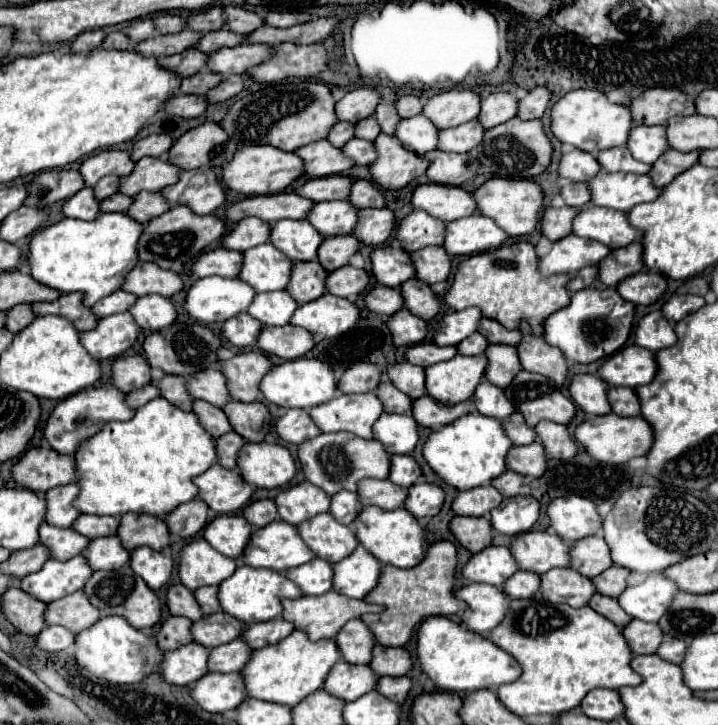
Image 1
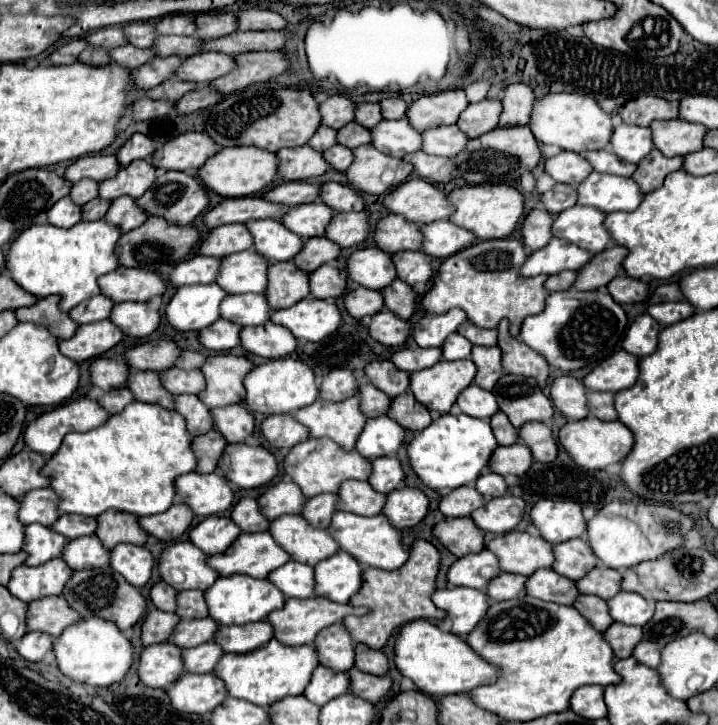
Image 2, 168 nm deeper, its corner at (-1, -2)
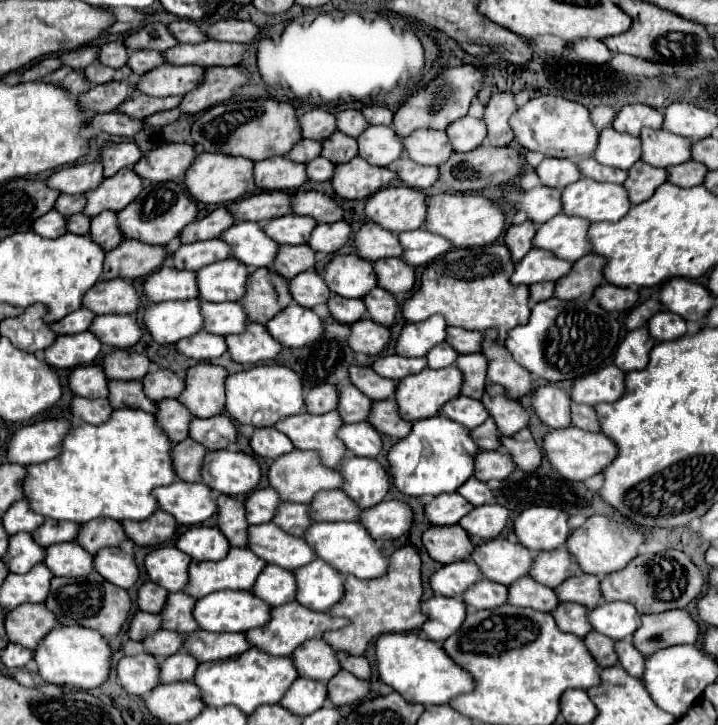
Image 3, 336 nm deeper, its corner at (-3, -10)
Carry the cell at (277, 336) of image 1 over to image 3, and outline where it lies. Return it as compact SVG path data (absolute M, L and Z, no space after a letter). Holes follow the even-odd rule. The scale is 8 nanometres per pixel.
M249 322L243 334L225 336L225 342L231 360L239 364L259 364L265 360L275 360L275 356L283 348L281 344L277 344L277 340L271 338L265 326L257 322Z

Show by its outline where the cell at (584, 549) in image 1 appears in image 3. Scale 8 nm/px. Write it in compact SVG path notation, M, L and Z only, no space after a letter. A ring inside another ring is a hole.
M565 546L549 550L549 552L539 552L533 556L533 568L529 570L529 576L549 588L559 586L563 580L581 574L581 568L577 562L571 558Z

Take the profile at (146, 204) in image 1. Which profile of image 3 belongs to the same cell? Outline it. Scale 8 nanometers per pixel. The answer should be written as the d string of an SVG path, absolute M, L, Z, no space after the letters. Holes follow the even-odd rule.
M105 210L105 212L97 214L95 218L91 218L89 238L93 242L97 242L105 252L115 248L123 240L121 230L117 228L117 214L111 210Z

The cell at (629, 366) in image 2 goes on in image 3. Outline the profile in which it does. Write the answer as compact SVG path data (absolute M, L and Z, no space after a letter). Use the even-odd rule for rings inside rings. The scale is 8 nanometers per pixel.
M605 366L599 372L587 374L571 386L571 400L577 404L601 404L615 402L625 392L625 374L617 366Z

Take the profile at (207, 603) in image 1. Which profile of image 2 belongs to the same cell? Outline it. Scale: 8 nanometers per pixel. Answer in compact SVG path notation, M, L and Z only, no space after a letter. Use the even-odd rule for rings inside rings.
M183 590L179 592L179 606L177 606L177 614L183 620L191 620L191 618L205 618L209 616L207 612L207 602L205 602L205 594L199 590Z

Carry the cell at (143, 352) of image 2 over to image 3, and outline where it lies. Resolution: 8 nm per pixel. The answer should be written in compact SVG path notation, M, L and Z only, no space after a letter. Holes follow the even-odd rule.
M113 350L103 358L101 368L109 380L141 380L149 370L149 358L127 350Z

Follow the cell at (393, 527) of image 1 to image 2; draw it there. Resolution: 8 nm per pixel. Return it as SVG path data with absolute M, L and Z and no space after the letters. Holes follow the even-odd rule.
M335 512L329 532L339 542L341 550L355 556L355 560L365 568L373 566L381 570L397 570L409 560L409 550L403 546L401 532L397 528L391 528L391 524L387 524L387 516L383 514L367 518L351 512Z

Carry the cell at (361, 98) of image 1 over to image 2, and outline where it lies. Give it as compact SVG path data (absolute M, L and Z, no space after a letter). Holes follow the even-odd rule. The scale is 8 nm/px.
M341 94L329 96L329 98L319 106L319 110L321 110L321 116L323 116L321 122L323 122L325 126L335 128L335 130L339 130L339 128L343 128L345 124L349 124L349 122L355 120L355 104L353 104L349 98L341 96Z

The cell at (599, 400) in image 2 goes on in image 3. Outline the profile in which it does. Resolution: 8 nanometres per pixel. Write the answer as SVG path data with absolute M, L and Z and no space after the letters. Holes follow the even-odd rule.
M571 404L571 426L577 426L589 432L599 432L599 422L597 422L597 414L593 406Z

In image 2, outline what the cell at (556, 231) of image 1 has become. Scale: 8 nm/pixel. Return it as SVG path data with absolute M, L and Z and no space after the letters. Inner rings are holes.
M531 210L523 222L523 242L533 248L539 250L543 246L547 246L551 242L551 224L555 222L555 214L547 212L547 210Z

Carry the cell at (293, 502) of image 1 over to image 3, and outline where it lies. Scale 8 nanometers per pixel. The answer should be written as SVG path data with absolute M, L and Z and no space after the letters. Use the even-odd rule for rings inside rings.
M273 488L253 490L245 500L245 512L247 512L249 524L271 522L279 504L281 504L281 498L277 496L277 492L273 492Z

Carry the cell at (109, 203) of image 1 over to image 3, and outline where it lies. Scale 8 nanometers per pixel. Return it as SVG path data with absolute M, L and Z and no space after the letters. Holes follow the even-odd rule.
M73 214L67 218L67 232L85 236L89 232L89 224L91 224L91 218L87 218L83 214Z

